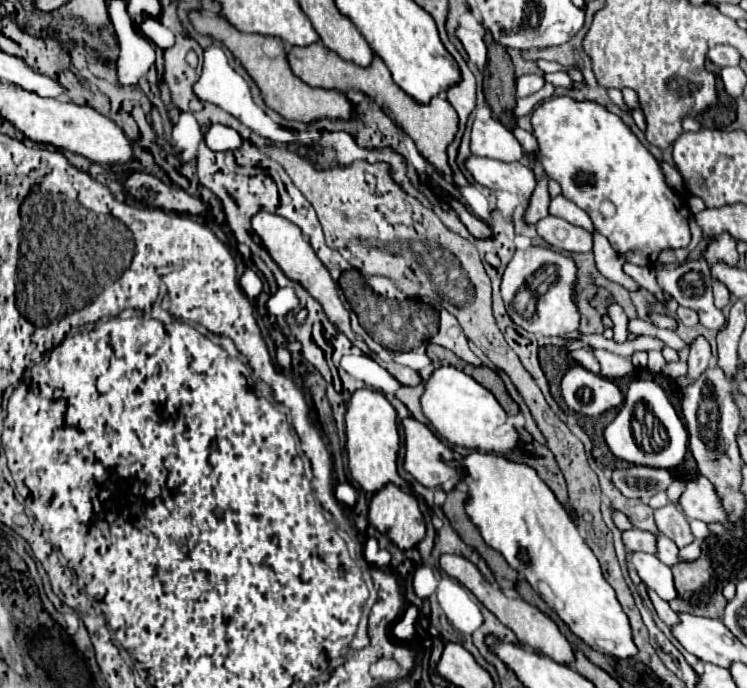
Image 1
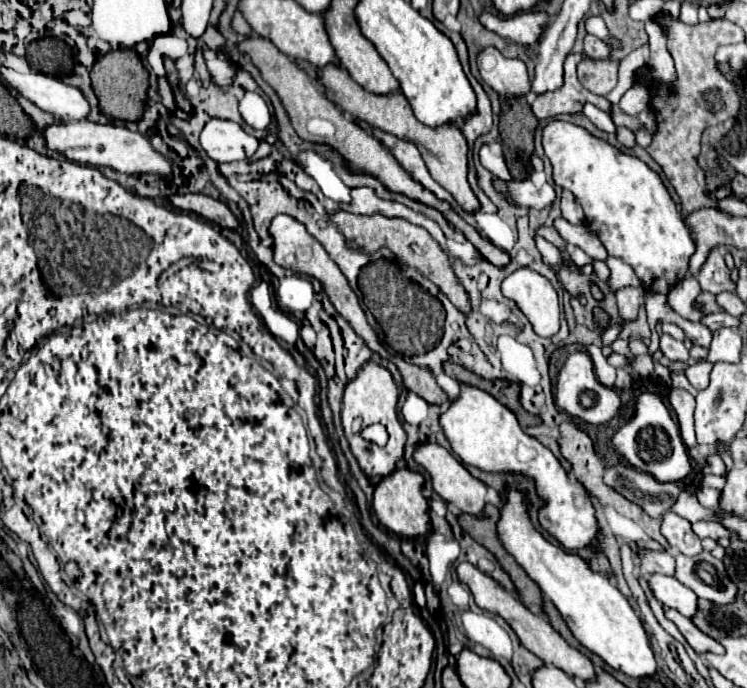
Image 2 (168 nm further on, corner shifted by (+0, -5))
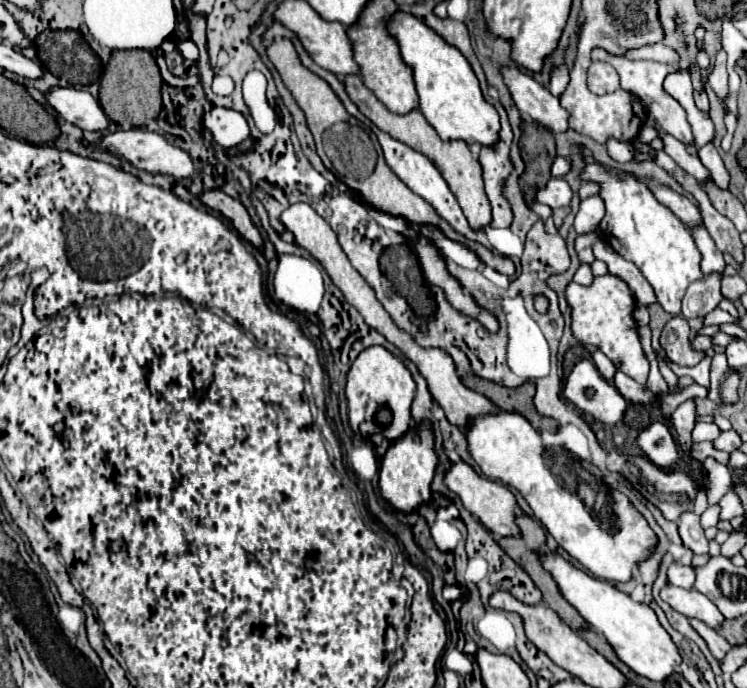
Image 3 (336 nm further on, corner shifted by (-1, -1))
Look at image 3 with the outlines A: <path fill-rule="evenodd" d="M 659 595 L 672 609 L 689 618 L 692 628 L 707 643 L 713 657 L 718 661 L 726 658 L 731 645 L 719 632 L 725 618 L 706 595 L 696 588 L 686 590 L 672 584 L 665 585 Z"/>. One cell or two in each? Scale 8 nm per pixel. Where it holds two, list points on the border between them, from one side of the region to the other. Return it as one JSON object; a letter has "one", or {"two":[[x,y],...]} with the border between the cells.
{"A":{"two":[[689,618],[698,618],[718,631]]}}

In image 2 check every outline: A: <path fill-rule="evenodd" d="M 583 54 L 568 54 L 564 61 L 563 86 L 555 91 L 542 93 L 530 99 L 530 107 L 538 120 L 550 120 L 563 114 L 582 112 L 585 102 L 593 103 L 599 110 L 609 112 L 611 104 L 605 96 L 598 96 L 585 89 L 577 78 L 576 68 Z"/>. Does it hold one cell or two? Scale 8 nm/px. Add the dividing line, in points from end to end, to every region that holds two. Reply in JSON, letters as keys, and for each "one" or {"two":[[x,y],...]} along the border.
{"A":"one"}

